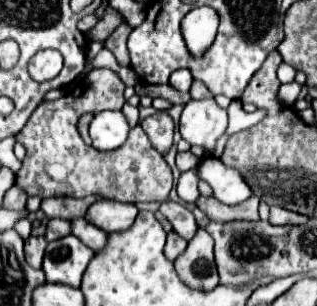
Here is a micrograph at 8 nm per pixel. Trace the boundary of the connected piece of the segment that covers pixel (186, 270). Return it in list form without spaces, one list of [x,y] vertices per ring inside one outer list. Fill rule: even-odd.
[[[203,228],[189,240],[185,254],[175,260],[175,270],[187,286],[197,290],[211,290],[219,284],[213,260],[213,238]]]

